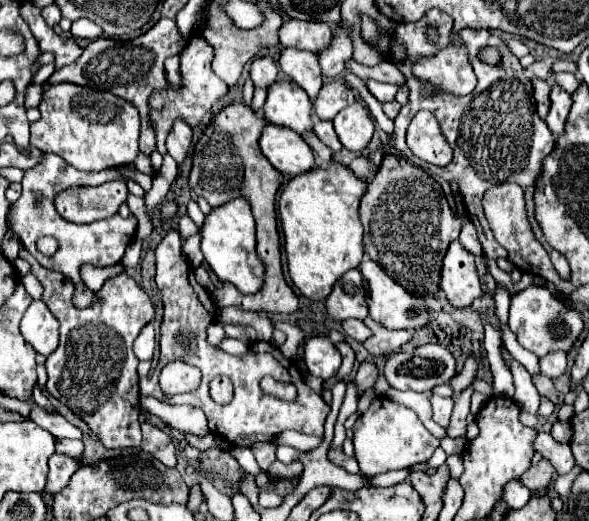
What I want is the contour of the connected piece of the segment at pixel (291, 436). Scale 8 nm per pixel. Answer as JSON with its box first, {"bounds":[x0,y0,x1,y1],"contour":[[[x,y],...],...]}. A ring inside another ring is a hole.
{"bounds":[275,430,324,452],"contour":[[[287,430],[275,438],[275,443],[276,440],[278,445],[288,445],[302,452],[306,452],[320,446],[324,438],[306,435],[297,431]]]}

